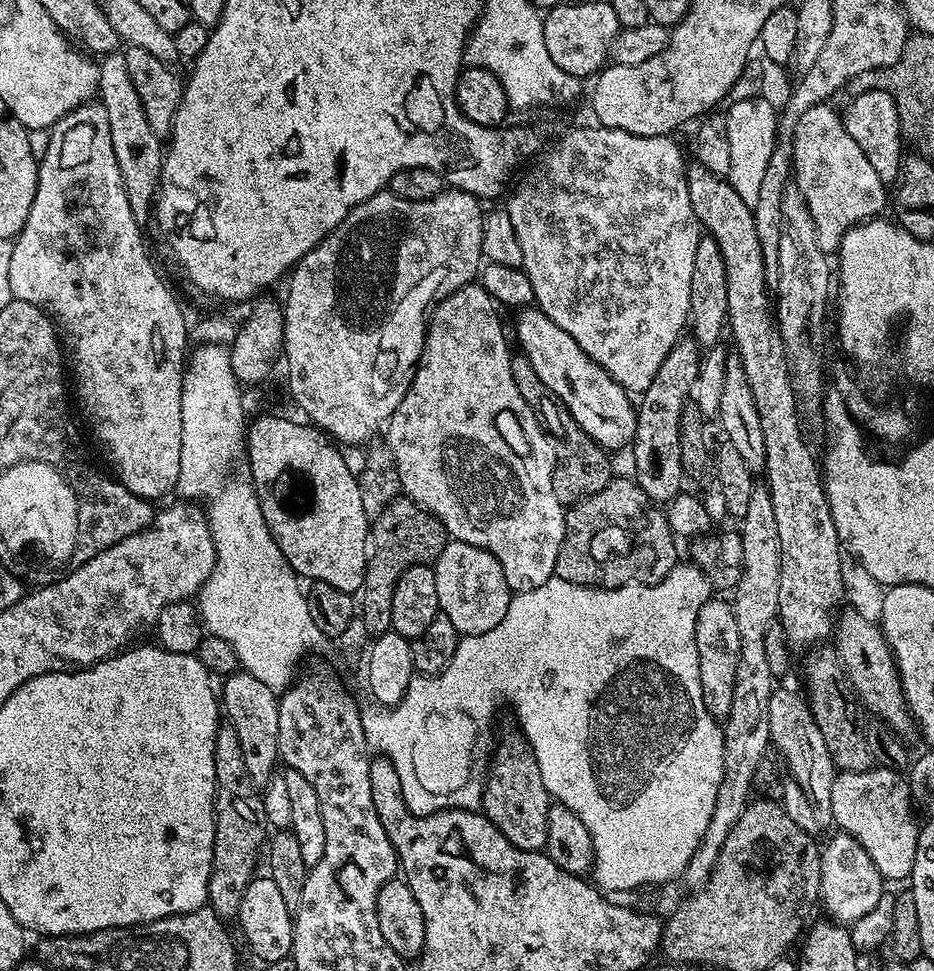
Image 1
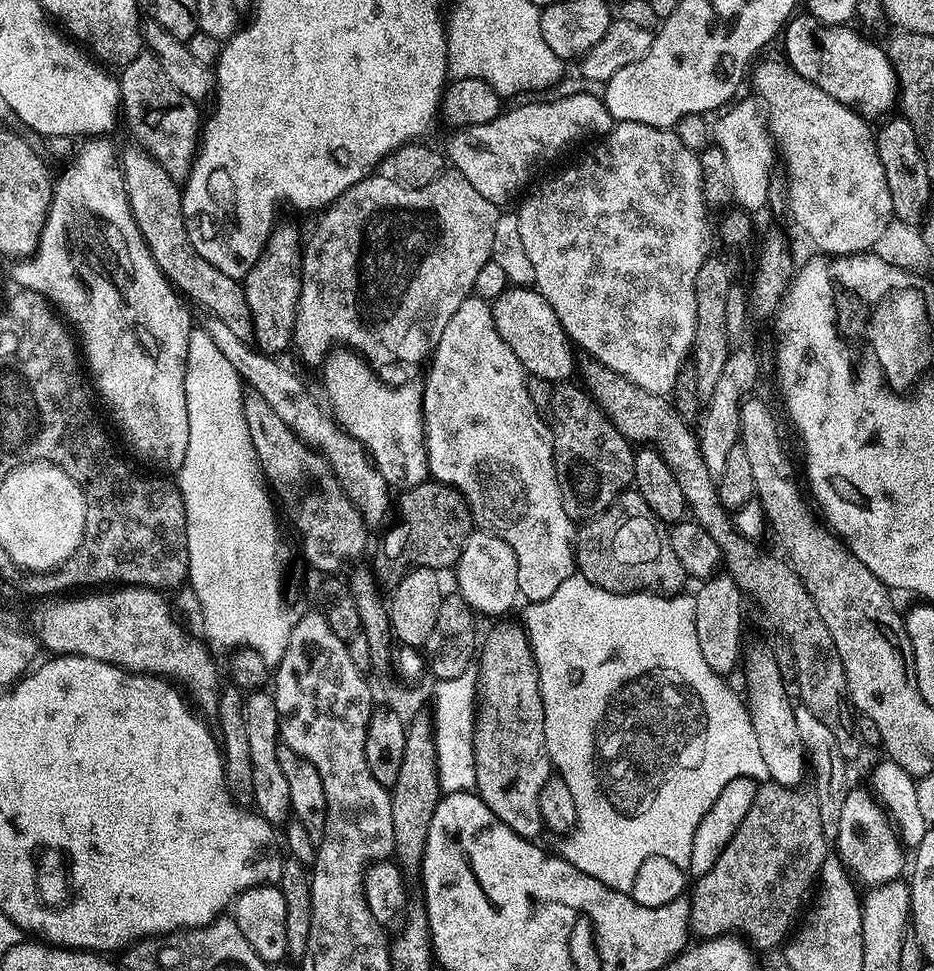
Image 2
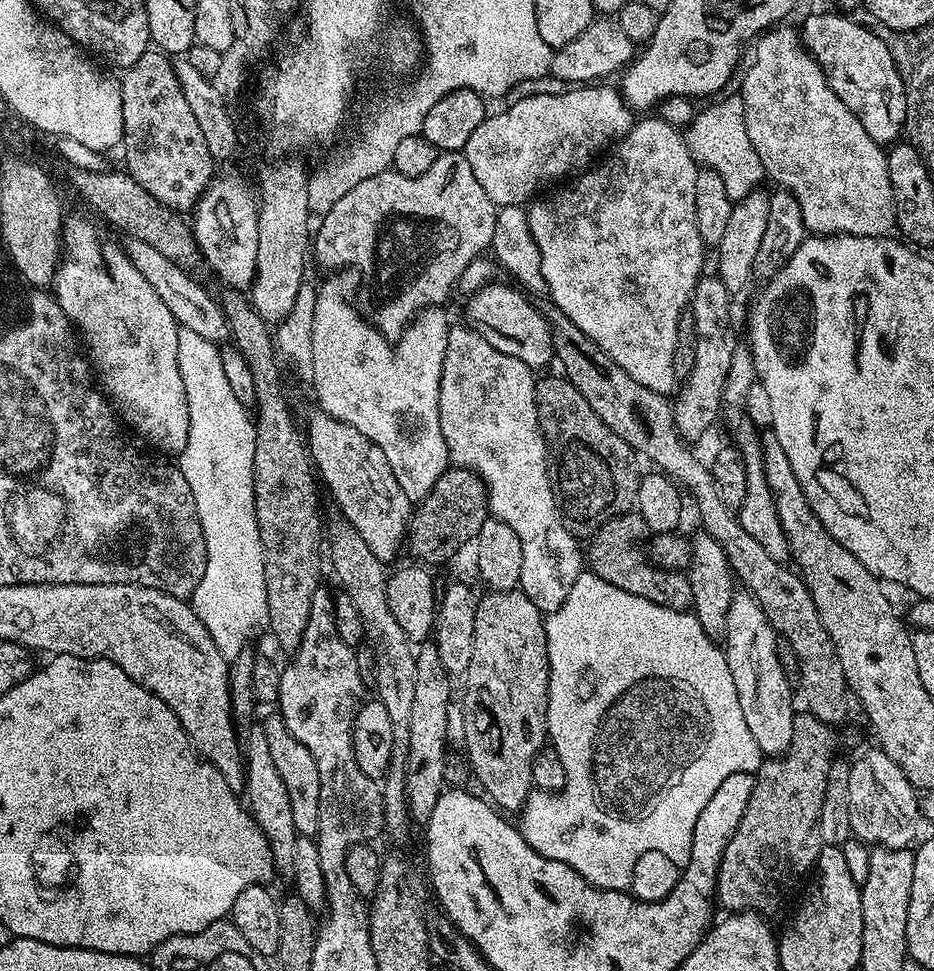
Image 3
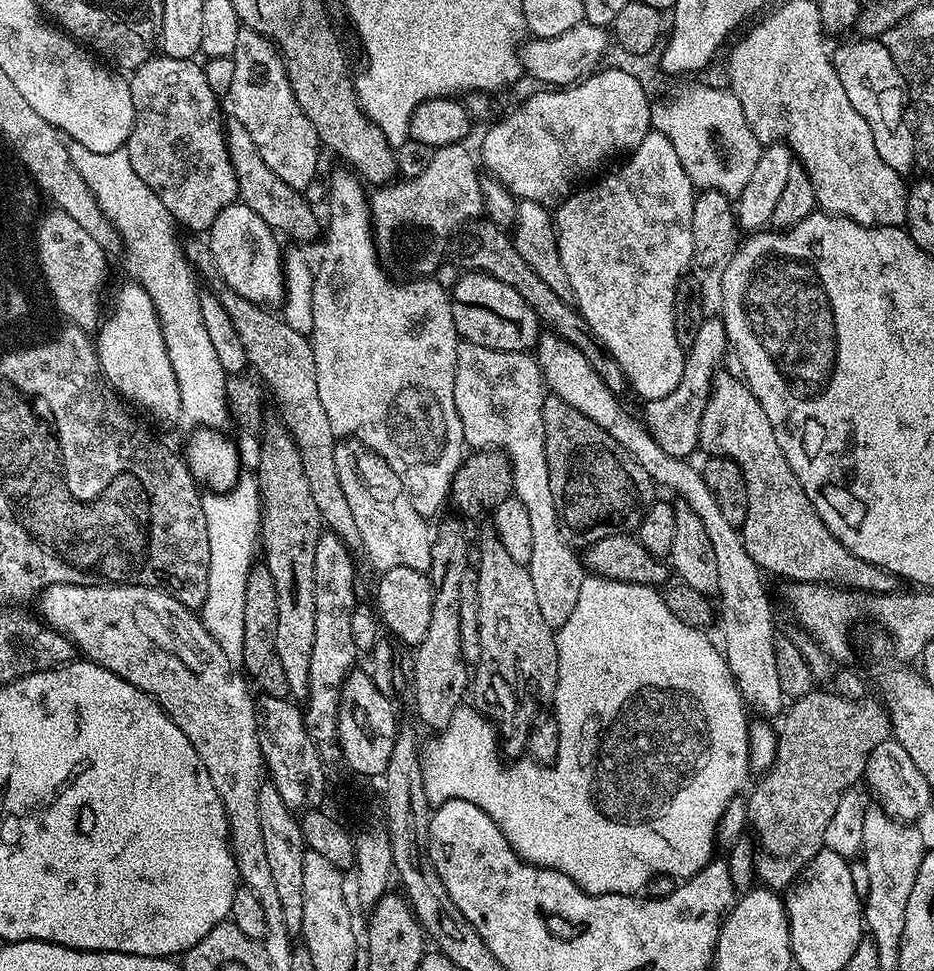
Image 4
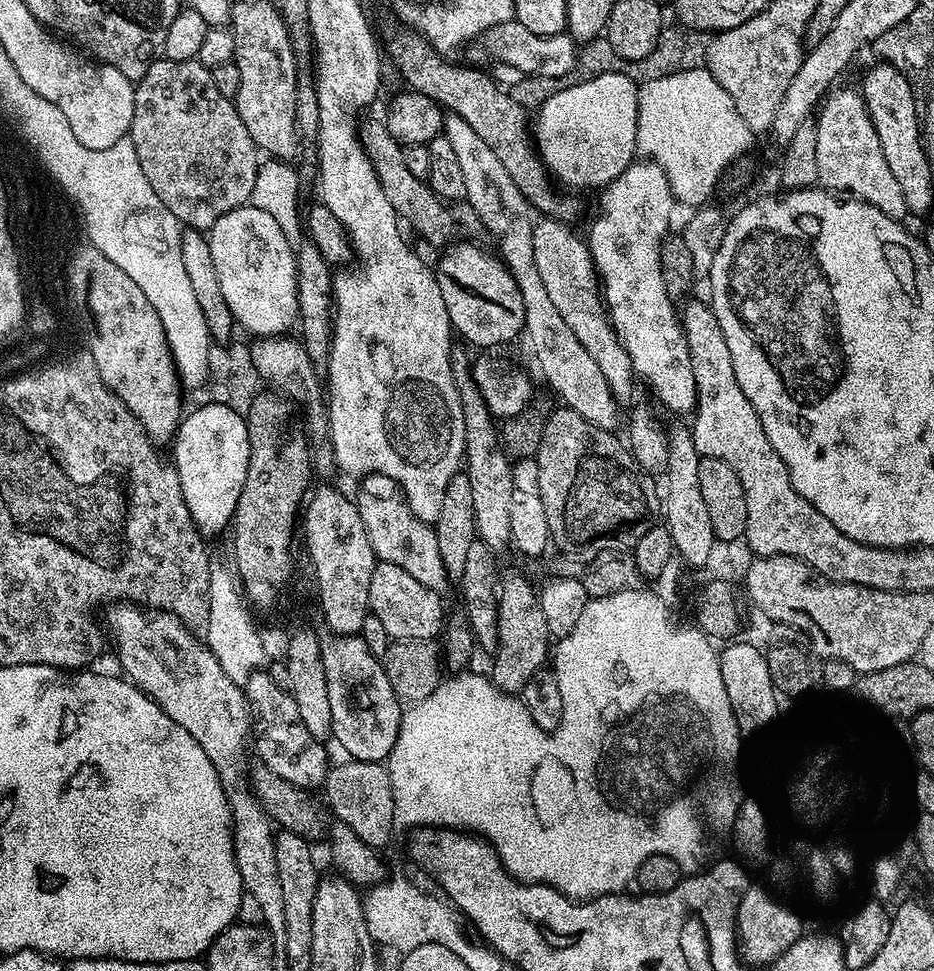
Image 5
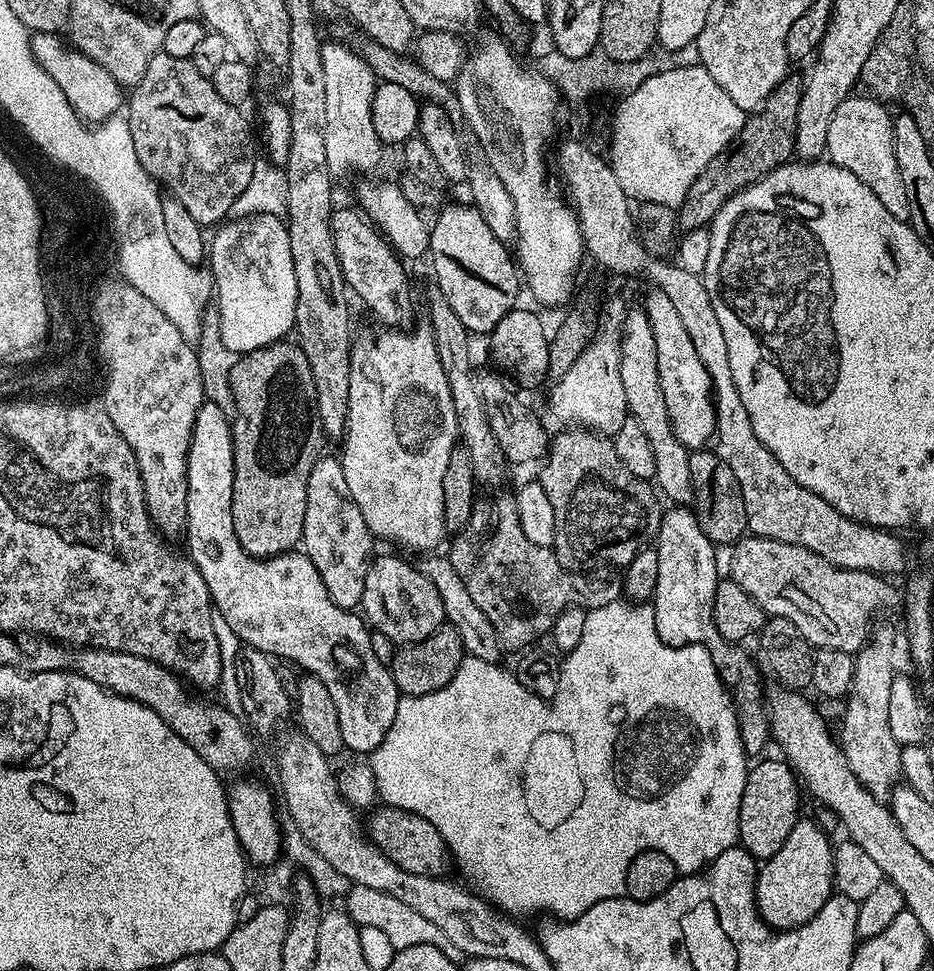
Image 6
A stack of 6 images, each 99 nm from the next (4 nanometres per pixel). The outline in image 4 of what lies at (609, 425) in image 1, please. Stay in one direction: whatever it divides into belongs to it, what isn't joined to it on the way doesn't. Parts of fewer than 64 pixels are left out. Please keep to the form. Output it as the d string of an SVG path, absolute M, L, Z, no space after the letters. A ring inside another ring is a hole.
M468 270L463 274L465 276L450 288L457 337L490 350L528 352L535 349L542 335L542 325L526 298L510 290L506 282L498 282L498 278L490 278L485 272Z

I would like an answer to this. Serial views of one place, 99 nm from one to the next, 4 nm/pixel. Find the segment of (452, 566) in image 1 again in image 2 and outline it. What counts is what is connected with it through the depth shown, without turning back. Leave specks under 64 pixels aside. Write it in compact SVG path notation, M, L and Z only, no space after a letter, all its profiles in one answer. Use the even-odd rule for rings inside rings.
M473 530L462 546L461 554L454 567L456 573L455 591L468 604L472 611L481 616L500 616L512 608L512 603L520 596L518 586L518 558L514 558L514 550L502 538L498 538L487 530Z

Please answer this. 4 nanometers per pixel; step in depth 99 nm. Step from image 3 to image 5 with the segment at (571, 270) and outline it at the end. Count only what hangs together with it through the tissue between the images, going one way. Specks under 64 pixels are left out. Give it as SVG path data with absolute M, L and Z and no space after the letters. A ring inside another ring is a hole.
M644 158L634 162L621 176L605 184L600 196L600 209L588 228L586 243L593 258L593 264L599 272L602 285L603 304L612 322L617 338L629 355L633 373L640 376L652 387L652 392L660 400L669 398L672 390L692 373L690 350L684 337L681 317L674 309L674 301L666 294L662 282L662 262L660 248L669 235L672 224L672 204L674 197L662 166Z

